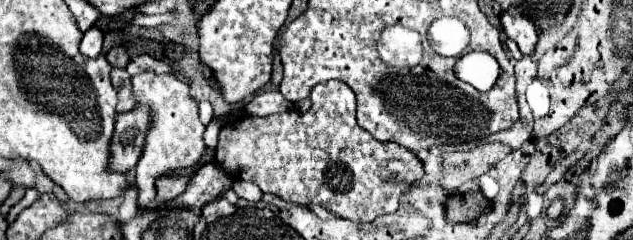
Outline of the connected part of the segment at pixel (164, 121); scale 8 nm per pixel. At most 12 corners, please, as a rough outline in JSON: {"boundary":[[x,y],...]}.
{"boundary":[[176,75],[132,77],[152,109],[136,165],[138,209],[158,177],[192,167],[206,125],[188,83]]}

